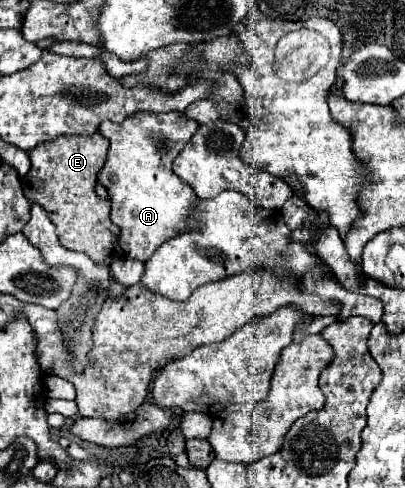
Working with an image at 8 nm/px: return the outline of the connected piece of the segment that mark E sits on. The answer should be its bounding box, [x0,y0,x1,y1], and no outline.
[22,134,124,266]

